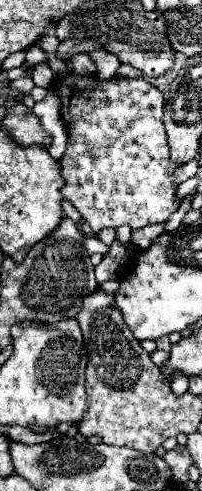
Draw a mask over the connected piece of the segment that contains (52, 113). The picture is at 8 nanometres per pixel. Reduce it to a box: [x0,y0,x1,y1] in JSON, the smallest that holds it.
[34,88,68,158]

